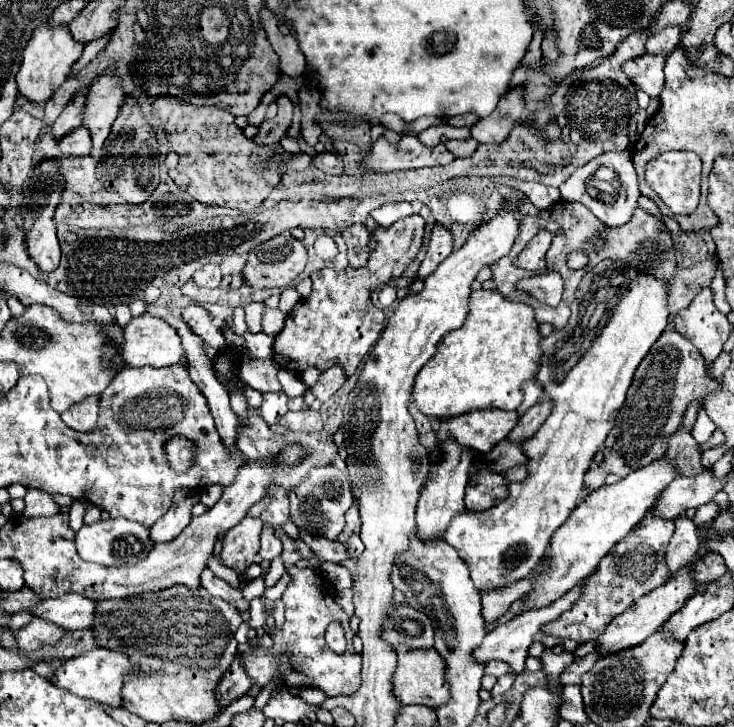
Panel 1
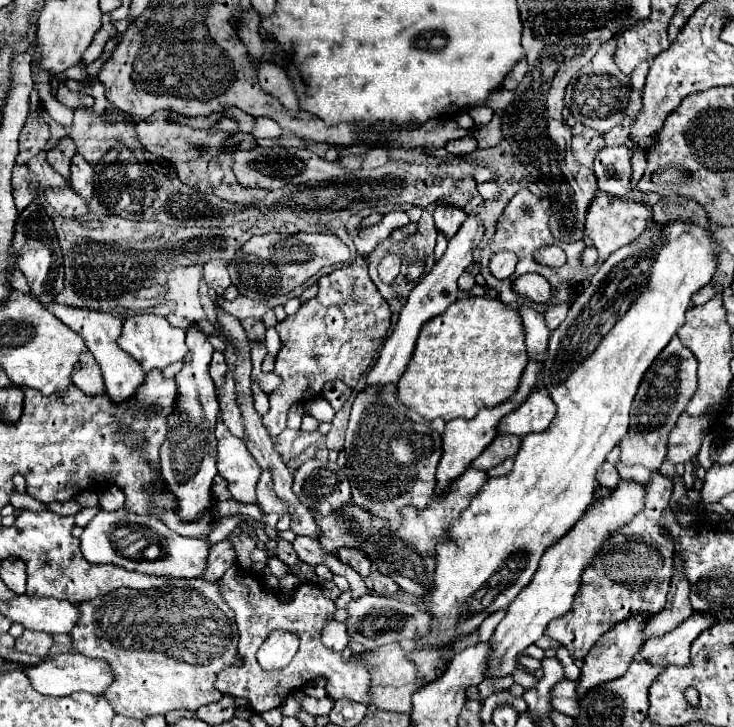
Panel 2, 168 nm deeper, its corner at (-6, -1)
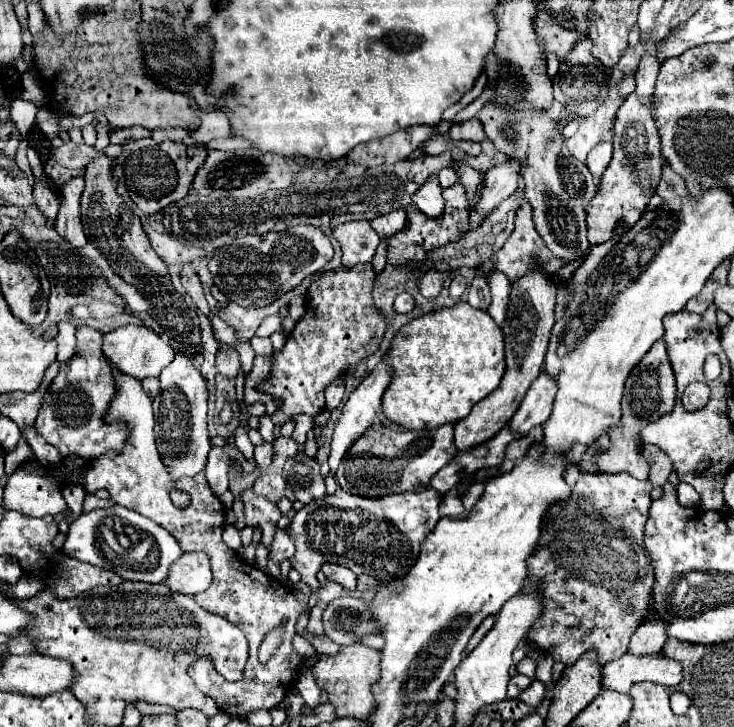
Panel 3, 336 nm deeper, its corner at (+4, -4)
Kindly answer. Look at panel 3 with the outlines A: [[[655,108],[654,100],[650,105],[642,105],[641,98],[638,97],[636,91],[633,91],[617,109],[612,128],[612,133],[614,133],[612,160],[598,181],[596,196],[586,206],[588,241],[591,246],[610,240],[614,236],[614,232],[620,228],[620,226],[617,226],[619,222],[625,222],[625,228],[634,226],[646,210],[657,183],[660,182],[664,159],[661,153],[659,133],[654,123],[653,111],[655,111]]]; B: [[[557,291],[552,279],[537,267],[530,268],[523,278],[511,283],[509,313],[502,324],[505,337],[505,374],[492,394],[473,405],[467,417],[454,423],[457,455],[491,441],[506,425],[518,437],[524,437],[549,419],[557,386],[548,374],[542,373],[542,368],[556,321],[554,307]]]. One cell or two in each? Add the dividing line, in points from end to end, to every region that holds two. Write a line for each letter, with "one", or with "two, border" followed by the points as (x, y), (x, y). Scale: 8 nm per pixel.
A: one
B: two, border (541, 372), (524, 393), (517, 408), (508, 419), (507, 424)

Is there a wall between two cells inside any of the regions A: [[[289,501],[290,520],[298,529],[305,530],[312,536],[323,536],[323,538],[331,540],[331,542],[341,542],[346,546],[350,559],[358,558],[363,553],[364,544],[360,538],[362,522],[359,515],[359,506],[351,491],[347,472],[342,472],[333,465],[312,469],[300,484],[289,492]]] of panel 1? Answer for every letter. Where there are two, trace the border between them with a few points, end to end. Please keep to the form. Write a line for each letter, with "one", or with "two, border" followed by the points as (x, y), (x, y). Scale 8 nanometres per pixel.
A: two, border (354, 499), (344, 514), (344, 526), (337, 537), (338, 540)

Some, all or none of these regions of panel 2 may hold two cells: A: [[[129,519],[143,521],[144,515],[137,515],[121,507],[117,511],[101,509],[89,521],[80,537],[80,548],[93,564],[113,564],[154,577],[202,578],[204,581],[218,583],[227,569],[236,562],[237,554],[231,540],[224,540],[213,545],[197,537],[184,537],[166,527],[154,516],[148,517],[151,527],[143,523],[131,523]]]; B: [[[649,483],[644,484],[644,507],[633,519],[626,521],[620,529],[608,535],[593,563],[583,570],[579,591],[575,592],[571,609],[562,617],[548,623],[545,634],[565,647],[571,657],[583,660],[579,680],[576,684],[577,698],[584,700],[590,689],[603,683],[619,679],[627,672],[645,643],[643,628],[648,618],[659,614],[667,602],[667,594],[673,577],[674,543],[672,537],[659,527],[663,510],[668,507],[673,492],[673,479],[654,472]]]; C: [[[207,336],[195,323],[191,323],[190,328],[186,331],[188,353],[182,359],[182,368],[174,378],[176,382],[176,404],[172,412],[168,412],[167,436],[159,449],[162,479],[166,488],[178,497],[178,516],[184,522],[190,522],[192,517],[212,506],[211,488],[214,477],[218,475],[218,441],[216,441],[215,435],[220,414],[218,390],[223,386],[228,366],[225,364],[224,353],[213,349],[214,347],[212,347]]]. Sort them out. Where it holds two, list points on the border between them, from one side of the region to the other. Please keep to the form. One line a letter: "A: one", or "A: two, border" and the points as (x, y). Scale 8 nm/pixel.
A: two, border (210, 544), (205, 557), (202, 577)
B: two, border (647, 618), (640, 615), (619, 622), (607, 630), (582, 659)
C: two, border (215, 350), (211, 355), (208, 371), (217, 390)

